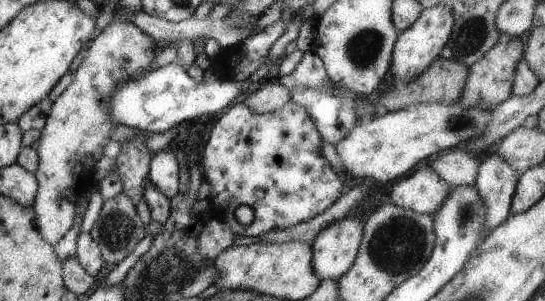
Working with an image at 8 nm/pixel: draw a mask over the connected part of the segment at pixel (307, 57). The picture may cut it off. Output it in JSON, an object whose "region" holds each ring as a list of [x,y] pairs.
{"region":[[[311,50],[307,51],[297,68],[291,74],[285,76],[278,76],[278,82],[286,86],[290,91],[295,90],[297,86],[301,88],[309,88],[309,86],[333,86],[334,82],[329,78],[327,70],[325,70],[325,63]]]}

